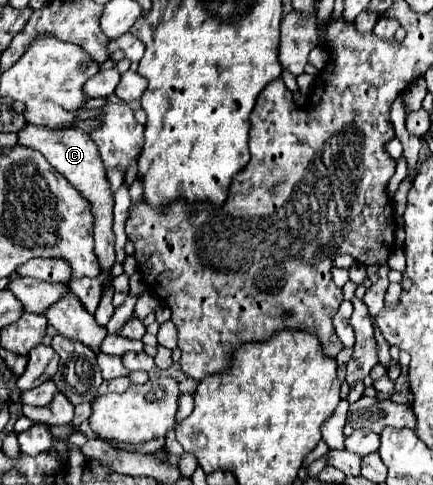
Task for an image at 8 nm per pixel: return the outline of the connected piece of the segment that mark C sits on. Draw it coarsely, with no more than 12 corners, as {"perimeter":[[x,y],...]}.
{"perimeter":[[25,124],[39,150],[87,194],[101,274],[115,264],[113,196],[97,144],[77,128]]}

